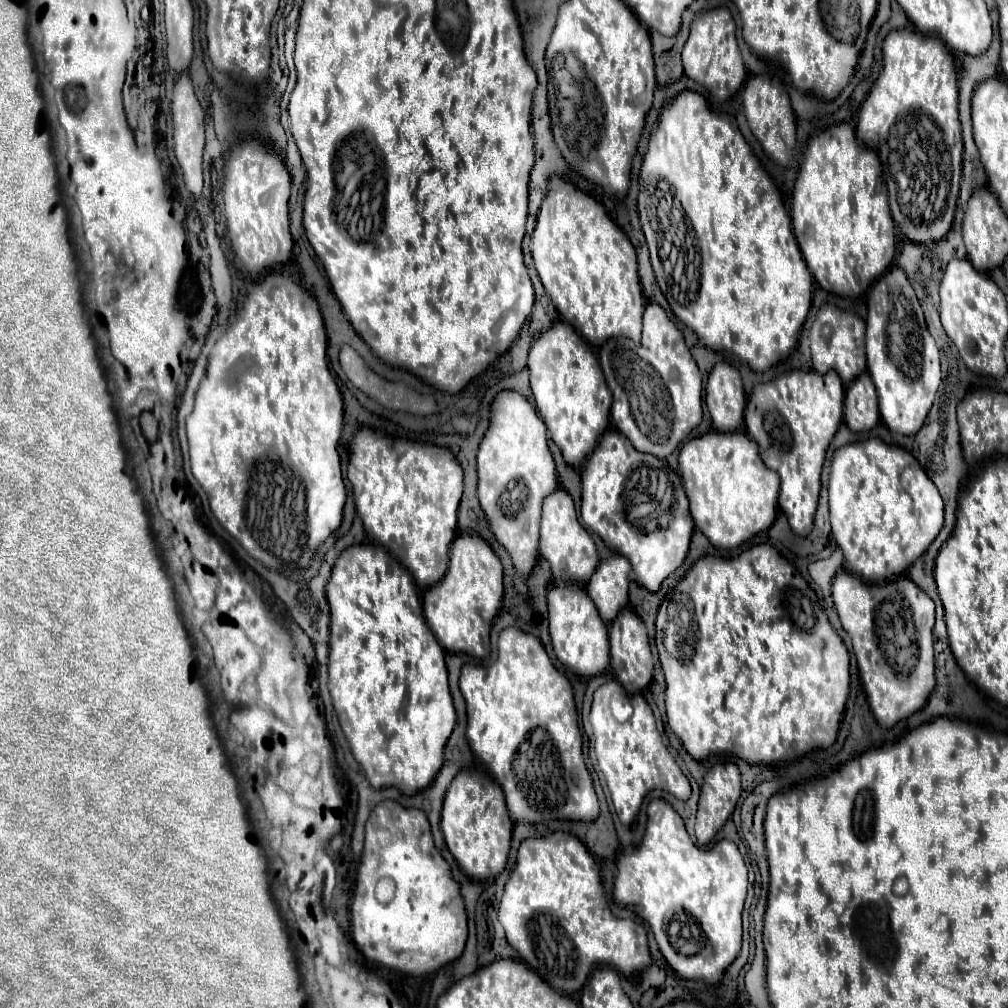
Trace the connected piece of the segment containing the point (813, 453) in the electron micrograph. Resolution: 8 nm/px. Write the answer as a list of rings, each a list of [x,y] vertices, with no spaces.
[[[787,371],[775,377],[769,383],[759,383],[753,387],[745,409],[745,427],[747,435],[757,441],[761,449],[761,457],[765,465],[779,473],[781,477],[781,491],[779,491],[779,507],[789,517],[791,529],[805,537],[813,527],[813,515],[817,509],[819,489],[821,489],[821,467],[825,459],[825,451],[835,437],[839,425],[843,421],[845,389],[835,371],[827,371],[825,375],[817,371]]]

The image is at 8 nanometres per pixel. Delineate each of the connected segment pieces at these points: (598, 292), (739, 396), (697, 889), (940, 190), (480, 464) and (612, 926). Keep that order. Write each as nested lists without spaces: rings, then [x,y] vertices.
[[[559,175],[549,177],[549,191],[541,203],[537,215],[537,225],[533,231],[531,255],[535,269],[543,281],[545,291],[551,295],[557,311],[567,323],[573,323],[577,331],[591,343],[601,345],[611,337],[629,337],[633,341],[641,339],[643,323],[643,289],[637,275],[637,255],[627,239],[627,235],[611,221],[601,203],[587,197],[581,189],[571,185]]]
[[[725,361],[715,363],[709,373],[707,407],[717,431],[737,431],[743,425],[743,381],[739,377],[739,371]]]
[[[653,799],[647,807],[647,829],[643,841],[635,849],[627,849],[627,853],[623,853],[617,861],[612,898],[618,906],[629,907],[649,923],[663,957],[677,971],[679,977],[705,979],[711,985],[717,985],[723,977],[723,971],[741,953],[741,917],[747,899],[747,885],[747,865],[733,841],[721,839],[711,849],[699,849],[691,841],[681,815],[667,801]]]
[[[901,29],[891,31],[883,41],[883,69],[863,101],[857,117],[857,139],[877,149],[883,175],[889,189],[891,213],[901,229],[901,235],[913,243],[943,239],[953,223],[955,205],[959,197],[961,163],[963,163],[963,139],[957,109],[957,71],[951,51],[933,35],[921,35],[919,31]]]
[[[517,391],[497,393],[489,409],[489,427],[479,445],[477,453],[477,473],[479,473],[479,501],[491,523],[491,529],[499,543],[509,551],[515,567],[515,585],[521,595],[527,595],[525,577],[533,569],[539,551],[539,521],[541,521],[541,503],[543,499],[557,489],[557,471],[555,461],[547,443],[547,427],[537,415],[535,407]]]
[[[559,831],[547,837],[531,837],[521,843],[517,865],[505,885],[499,905],[499,923],[505,929],[509,945],[519,953],[519,957],[555,991],[565,995],[579,991],[597,965],[609,965],[619,973],[633,973],[643,971],[651,963],[643,925],[633,919],[619,919],[609,911],[599,881],[599,867],[587,847],[571,833]]]

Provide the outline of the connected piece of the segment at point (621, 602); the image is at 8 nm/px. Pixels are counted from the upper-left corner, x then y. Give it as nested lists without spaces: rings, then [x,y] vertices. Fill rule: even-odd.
[[[623,555],[609,557],[597,565],[593,579],[587,583],[587,593],[593,599],[597,611],[605,621],[627,607],[627,585],[629,585],[631,563]]]

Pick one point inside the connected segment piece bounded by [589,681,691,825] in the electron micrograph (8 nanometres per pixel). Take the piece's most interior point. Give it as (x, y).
(632, 755)

